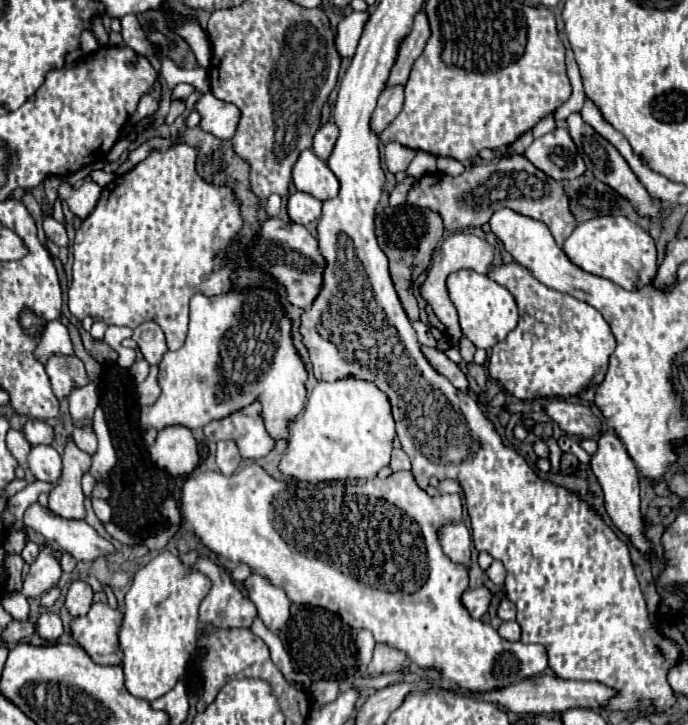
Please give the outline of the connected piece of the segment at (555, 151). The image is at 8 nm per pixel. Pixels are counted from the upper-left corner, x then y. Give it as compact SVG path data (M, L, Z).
M556 128L526 148L526 158L544 174L556 180L572 180L584 174L586 166L566 128Z

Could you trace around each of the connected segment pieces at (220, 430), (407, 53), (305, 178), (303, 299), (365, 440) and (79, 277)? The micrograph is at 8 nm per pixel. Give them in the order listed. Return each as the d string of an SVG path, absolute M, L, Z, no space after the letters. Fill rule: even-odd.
M254 402L248 408L230 414L224 420L216 420L204 426L204 436L212 442L232 440L244 460L258 460L274 448L274 440L266 432L260 420L260 404Z
M418 12L416 20L414 20L414 26L412 26L412 32L404 38L404 42L402 42L402 46L400 46L396 64L394 64L392 72L390 72L388 86L406 84L408 74L410 74L410 70L412 70L412 64L414 64L416 58L422 54L422 50L424 50L428 38L430 38L430 26L428 26L426 14L424 14L424 12Z
M304 150L294 164L292 182L296 190L312 194L318 200L330 200L338 194L338 178L312 150Z
M280 218L266 220L260 230L260 240L250 248L254 264L270 272L278 282L286 286L288 300L300 308L312 306L320 294L322 274L324 274L324 256L320 254L318 240L300 224L286 224Z
M348 378L336 382L318 382L308 396L304 414L292 424L288 452L280 462L280 472L302 482L326 482L326 480L346 480L346 478L374 478L380 468L388 466L392 442L394 442L394 418L388 396L374 384L362 378Z
M180 144L176 148L172 148L170 152L152 152L148 154L146 160L138 162L130 172L126 172L124 176L116 176L100 194L100 200L94 208L94 212L82 220L80 228L76 230L76 238L74 238L74 246L72 246L72 254L74 254L74 266L72 266L72 286L68 288L68 308L72 312L72 316L76 316L78 320L92 316L102 320L104 324L116 324L116 326L128 326L128 328L136 328L142 322L156 322L162 332L166 334L166 342L168 342L168 350L178 350L184 344L186 338L186 330L188 330L188 302L192 298L192 294L196 292L204 292L208 296L212 294L220 294L226 292L230 286L230 274L232 268L230 266L230 256L234 256L236 246L232 242L232 236L240 230L242 220L240 220L240 206L236 196L232 194L232 190L228 190L226 186L212 186L206 184L198 174L196 174L196 148L190 148L186 144Z

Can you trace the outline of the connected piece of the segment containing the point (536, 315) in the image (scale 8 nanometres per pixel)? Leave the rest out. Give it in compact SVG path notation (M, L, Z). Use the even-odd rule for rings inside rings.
M516 262L492 268L488 276L512 292L520 310L518 326L504 338L504 342L498 342L492 348L488 358L490 376L520 400L568 398L586 390L588 382L604 364L608 364L608 358L616 348L614 334L602 314L586 302L540 284ZM562 308L572 312L566 322L560 314Z

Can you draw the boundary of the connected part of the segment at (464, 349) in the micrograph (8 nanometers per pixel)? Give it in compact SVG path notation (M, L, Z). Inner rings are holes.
M462 336L462 338L460 338L460 354L462 354L464 362L472 364L472 362L474 362L474 352L476 352L476 346L474 346L466 336Z

